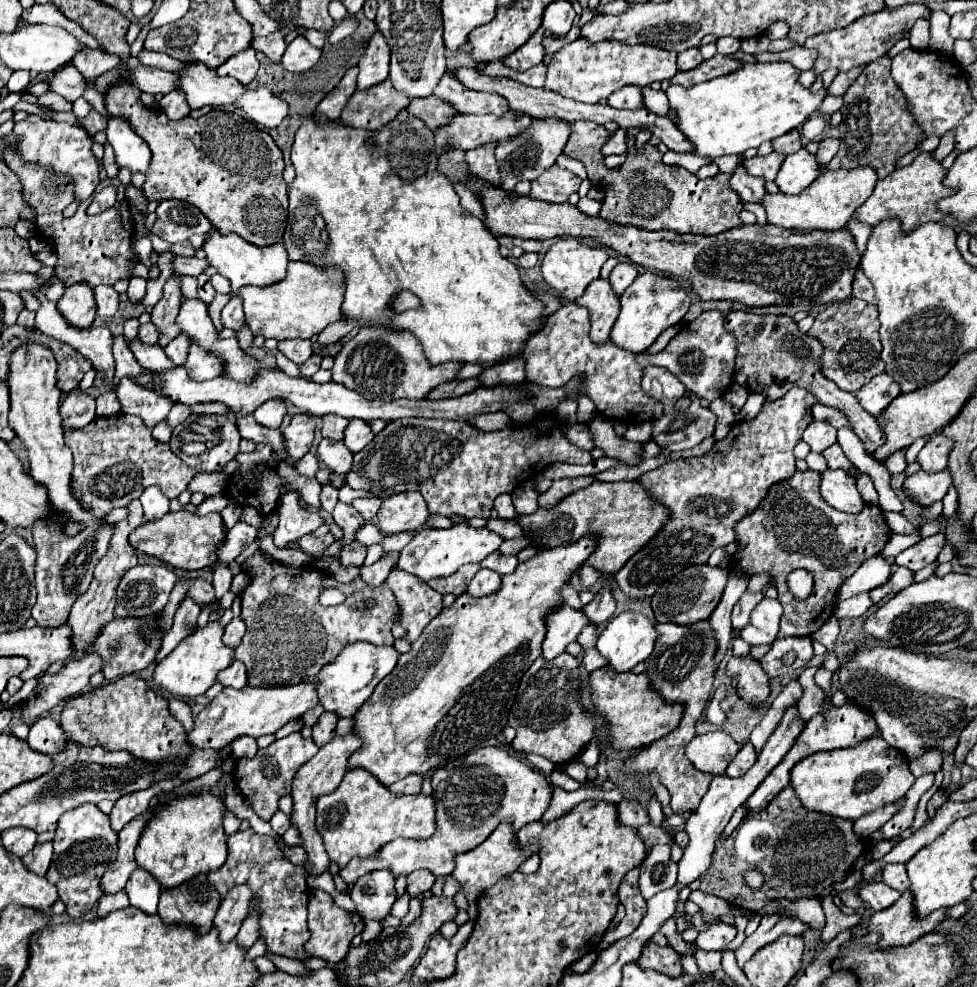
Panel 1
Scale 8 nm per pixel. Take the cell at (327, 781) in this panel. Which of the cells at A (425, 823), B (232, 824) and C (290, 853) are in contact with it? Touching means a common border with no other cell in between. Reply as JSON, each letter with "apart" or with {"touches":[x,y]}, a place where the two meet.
{"A":{"touches":[315,817]},"B":"apart","C":{"touches":[305,854]}}

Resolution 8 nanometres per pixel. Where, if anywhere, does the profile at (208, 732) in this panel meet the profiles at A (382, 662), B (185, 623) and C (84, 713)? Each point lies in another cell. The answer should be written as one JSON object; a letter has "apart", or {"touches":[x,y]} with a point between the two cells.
{"A":{"touches":[316,689]},"B":"apart","C":{"touches":[204,747]}}

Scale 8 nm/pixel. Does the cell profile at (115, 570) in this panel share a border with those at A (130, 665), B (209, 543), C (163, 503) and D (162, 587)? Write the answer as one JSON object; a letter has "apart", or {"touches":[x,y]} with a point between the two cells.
{"A":{"touches":[99,635]},"B":{"touches":[129,535]},"C":{"touches":[142,510]},"D":{"touches":[117,587]}}

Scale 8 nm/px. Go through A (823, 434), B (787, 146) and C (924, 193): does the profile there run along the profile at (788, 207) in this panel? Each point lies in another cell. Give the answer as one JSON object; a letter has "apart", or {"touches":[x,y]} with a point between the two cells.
{"A":"apart","B":"apart","C":{"touches":[865,199]}}

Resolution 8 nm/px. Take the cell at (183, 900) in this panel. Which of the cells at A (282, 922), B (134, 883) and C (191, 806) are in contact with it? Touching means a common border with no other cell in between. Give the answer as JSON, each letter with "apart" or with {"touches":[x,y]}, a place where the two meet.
{"A":{"touches":[212,886]},"B":{"touches":[158,901]},"C":{"touches":[184,882]}}

